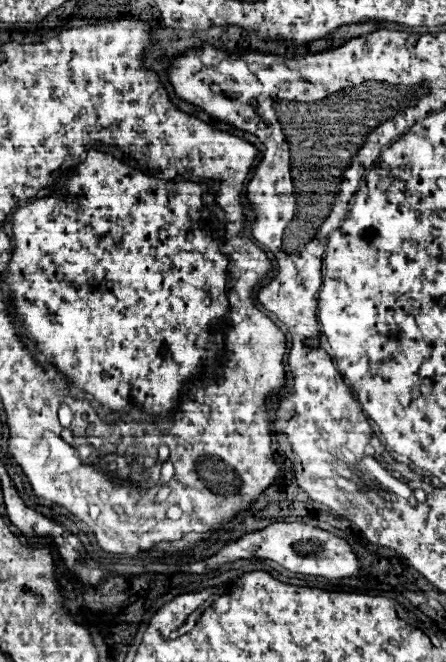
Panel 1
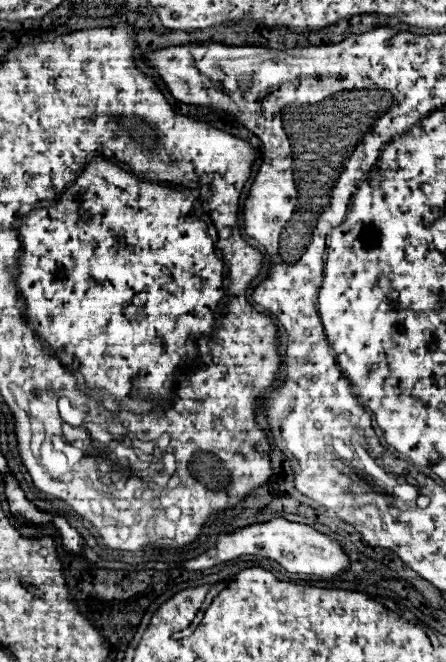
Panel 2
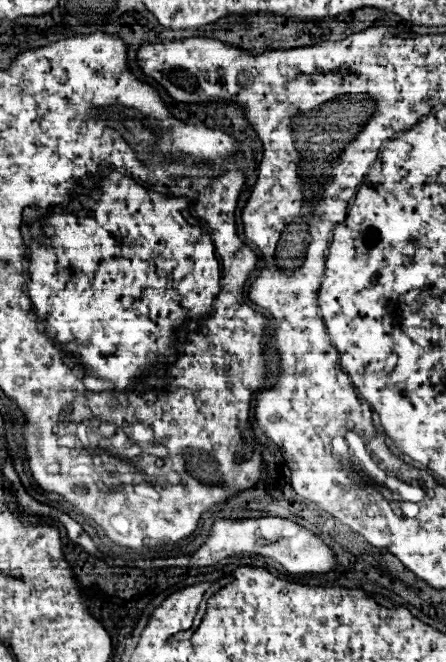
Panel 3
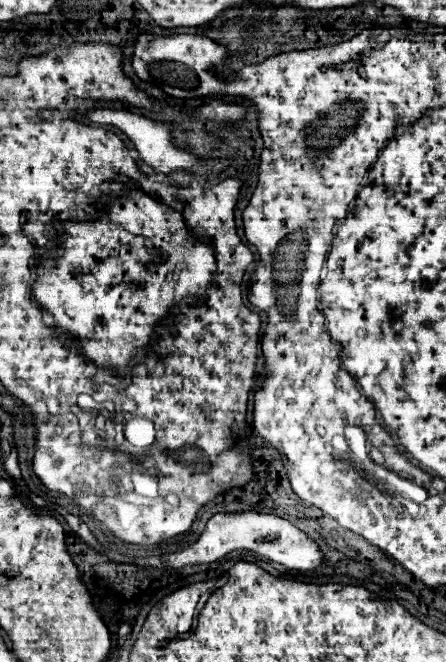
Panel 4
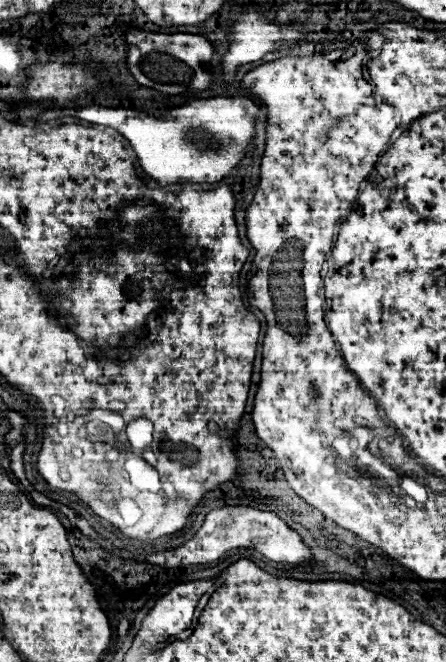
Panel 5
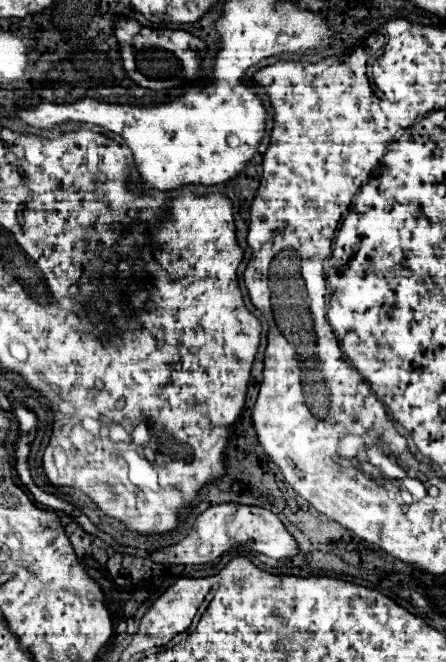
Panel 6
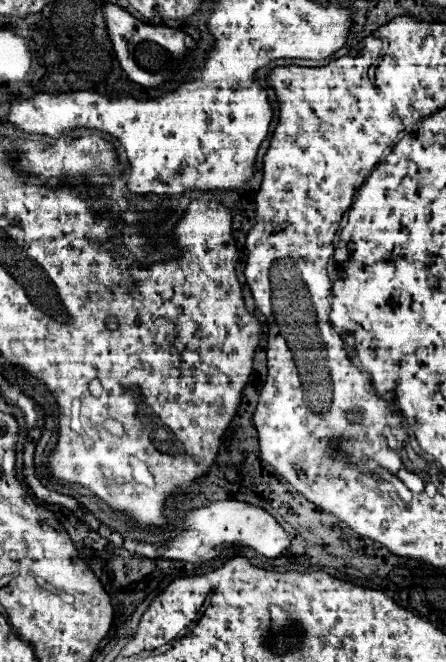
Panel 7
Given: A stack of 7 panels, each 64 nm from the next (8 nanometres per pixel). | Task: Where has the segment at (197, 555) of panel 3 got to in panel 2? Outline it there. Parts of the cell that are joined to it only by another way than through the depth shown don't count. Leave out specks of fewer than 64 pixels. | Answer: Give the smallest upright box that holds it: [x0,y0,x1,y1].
[182,518,350,576]

